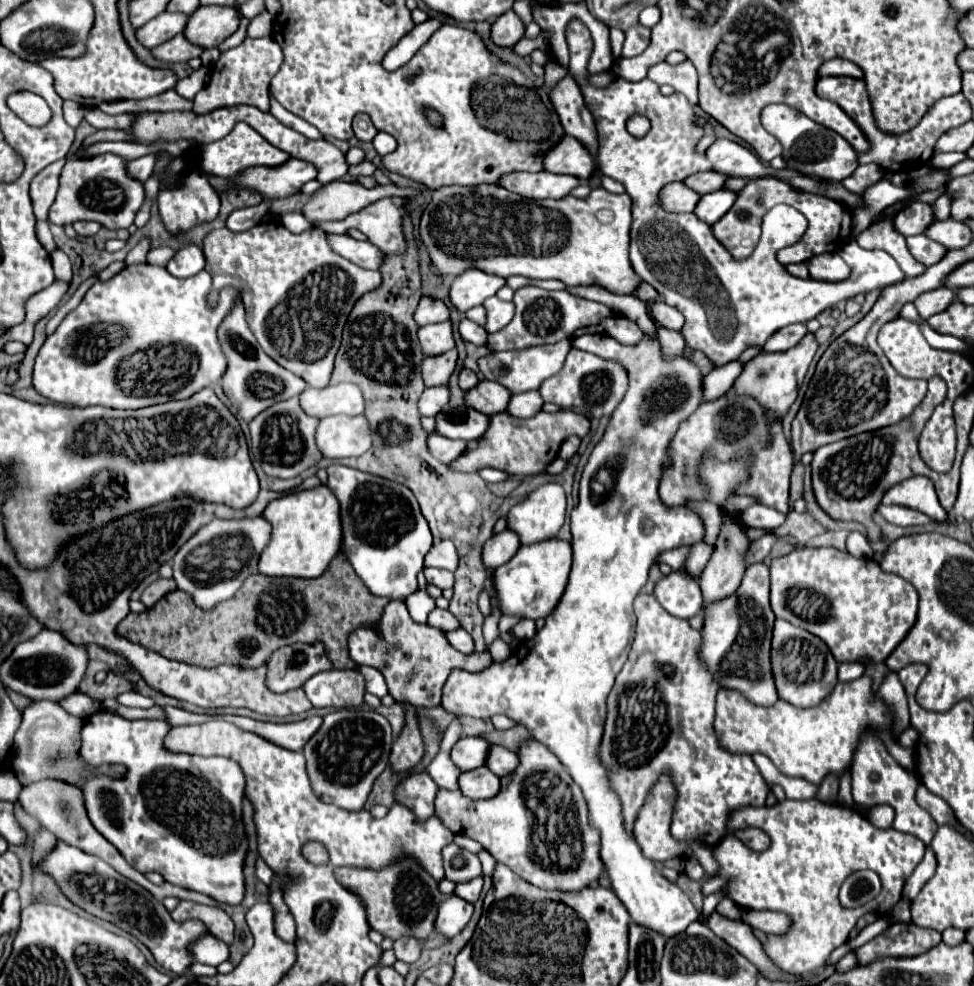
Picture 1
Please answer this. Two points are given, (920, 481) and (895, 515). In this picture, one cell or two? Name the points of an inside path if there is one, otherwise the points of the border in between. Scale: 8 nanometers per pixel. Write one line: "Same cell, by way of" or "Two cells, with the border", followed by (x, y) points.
Two cells, with the border (881, 504), (901, 505), (905, 508), (919, 510), (919, 512), (924, 512), (925, 514), (927, 514), (927, 516), (930, 516), (937, 522)

